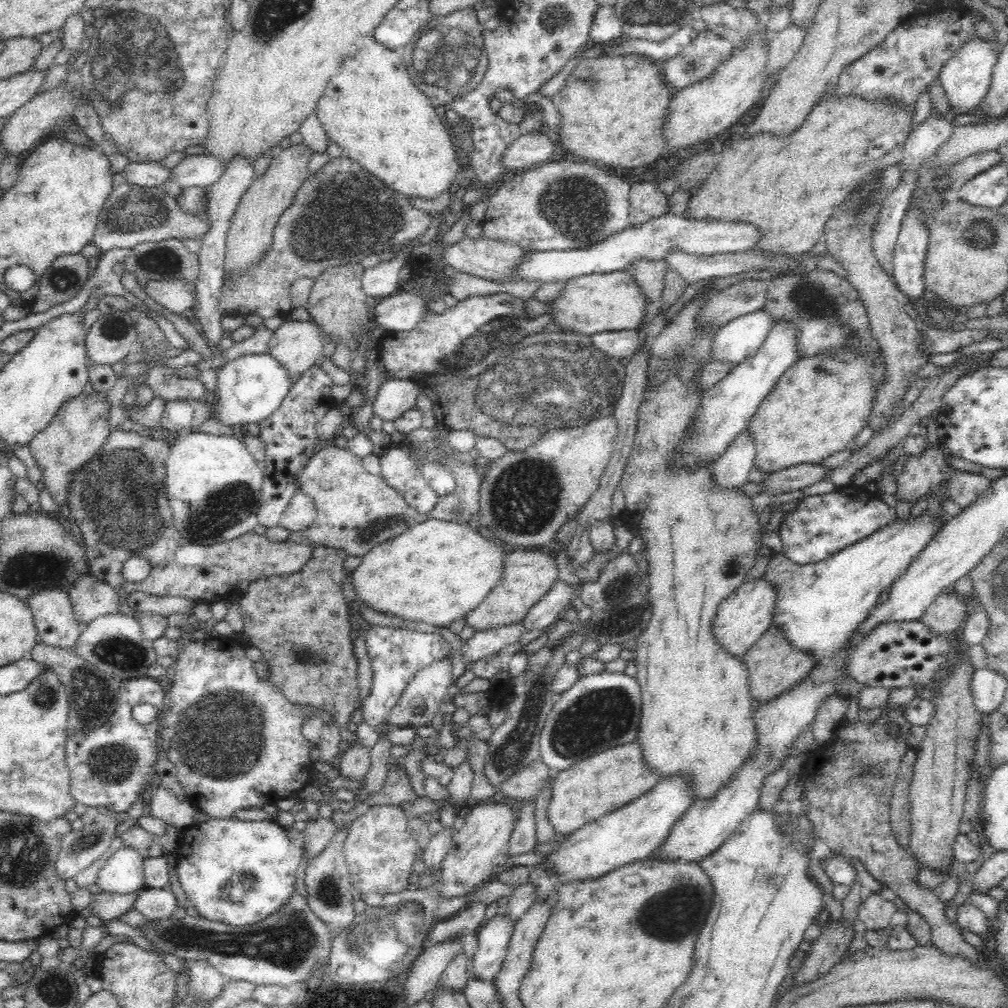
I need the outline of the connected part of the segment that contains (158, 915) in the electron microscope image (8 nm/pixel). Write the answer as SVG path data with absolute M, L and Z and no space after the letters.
M145 887L142 892L140 892L134 904L134 910L144 915L148 922L160 921L162 918L172 917L176 908L176 895L168 891L154 891L150 887Z

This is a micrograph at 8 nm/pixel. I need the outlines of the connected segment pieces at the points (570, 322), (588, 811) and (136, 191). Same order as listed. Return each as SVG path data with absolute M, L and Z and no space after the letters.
M628 271L596 272L596 274L576 276L576 278L566 281L561 293L551 304L547 304L547 308L550 308L550 315L552 315L552 324L546 326L547 331L572 332L592 336L597 332L638 329L638 326L642 324L644 310L646 310L646 295Z
M634 741L583 758L555 773L554 779L546 817L554 832L568 835L642 796L656 786L660 775L646 765L642 745Z
M124 182L113 187L100 211L93 238L98 256L112 248L131 249L141 242L158 242L166 239L193 238L200 240L210 226L209 215L199 212L184 212L172 198L159 187L141 187Z

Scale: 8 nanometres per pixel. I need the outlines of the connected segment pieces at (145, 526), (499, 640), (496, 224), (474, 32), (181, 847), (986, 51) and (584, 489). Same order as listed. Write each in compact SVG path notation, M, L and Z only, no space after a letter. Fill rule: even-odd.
M114 429L109 435L108 440L106 440L106 444L104 444L103 448L100 448L100 452L94 455L86 464L84 464L80 470L75 472L75 475L73 476L73 482L69 484L67 499L68 507L70 507L70 522L76 522L83 536L83 545L86 549L86 557L88 557L89 573L94 575L97 579L107 582L113 586L113 589L116 591L119 600L119 613L126 616L132 616L137 621L139 621L140 629L142 629L142 637L151 641L155 641L157 638L160 638L160 636L164 636L164 630L166 630L167 627L167 617L160 616L159 614L153 615L150 612L139 612L138 610L130 608L127 603L127 598L128 594L131 592L142 591L151 595L158 596L180 596L189 598L192 604L196 602L211 604L213 602L228 598L228 596L230 596L236 590L240 580L248 580L248 582L254 582L254 580L258 580L266 576L282 576L298 572L308 562L308 560L310 560L312 549L315 547L311 544L296 544L289 538L282 542L273 542L270 541L265 535L258 535L254 533L254 531L247 532L242 536L238 536L238 538L235 538L234 540L226 540L224 542L212 544L210 546L197 546L194 543L186 541L174 526L173 513L171 512L169 499L167 496L165 483L165 464L169 455L169 446L170 444L167 442L155 440L146 436L140 436L140 434L136 432L124 432L122 429ZM131 556L142 556L142 558L146 558L148 563L150 563L151 572L148 574L148 576L146 576L146 578L144 578L144 580L142 580L142 582L128 582L122 576L122 564L124 564L124 561L128 560L128 558Z
M522 621L477 631L470 641L464 642L462 652L465 664L497 654L506 646L519 642L525 632L529 630Z
M569 156L568 160L560 162L551 161L534 167L534 170L523 170L512 180L500 184L486 201L483 235L492 240L511 240L514 244L529 250L570 250L592 246L613 235L613 232L623 231L630 225L630 184L591 163L583 164L570 158Z
M474 7L460 8L436 17L422 28L409 46L401 50L406 71L413 83L430 99L432 106L450 104L454 97L471 91L487 69L483 25L478 23Z
M209 817L183 828L179 834L175 852L177 876L186 896L203 918L238 928L266 920L296 894L296 874L303 852L303 848L289 840L286 828L277 821Z
M980 37L966 41L952 58L944 62L939 77L948 98L950 118L954 113L966 114L966 112L973 112L974 109L978 108L988 92L992 71L1000 53L996 44L990 45Z
M613 415L603 416L599 419L591 420L590 423L584 423L577 428L556 428L548 430L535 444L532 444L529 448L520 451L506 450L504 456L492 460L487 467L484 467L485 473L483 479L480 482L480 505L479 505L479 517L481 524L486 524L486 528L498 540L504 540L508 549L528 548L528 546L552 546L553 539L555 538L556 531L568 520L576 515L579 515L586 502L592 498L592 494L599 487L600 477L608 464L612 449L614 448L614 442L618 434L618 426L616 419Z

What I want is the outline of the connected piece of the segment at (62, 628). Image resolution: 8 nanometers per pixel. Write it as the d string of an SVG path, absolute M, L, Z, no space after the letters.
M42 588L26 598L40 643L73 651L83 631L74 617L66 588Z

